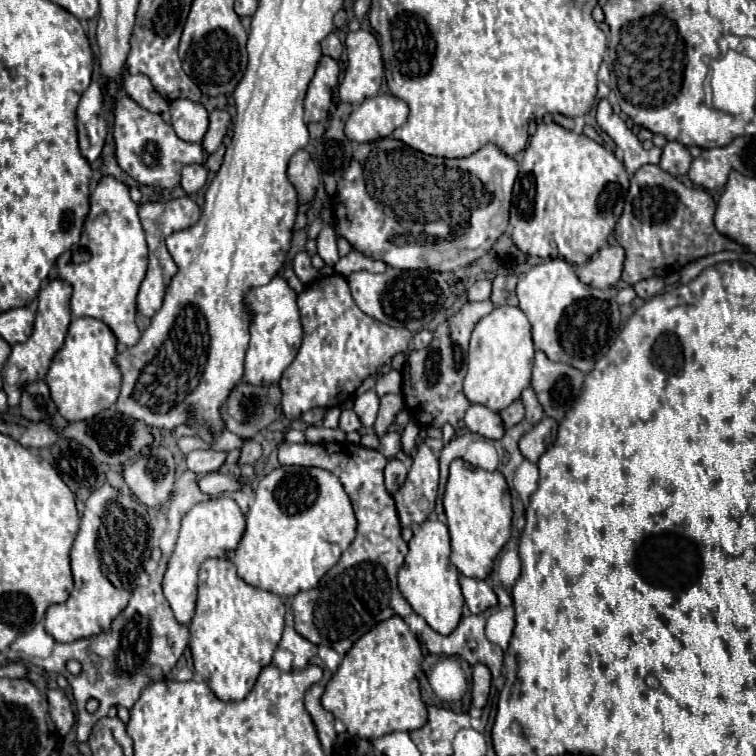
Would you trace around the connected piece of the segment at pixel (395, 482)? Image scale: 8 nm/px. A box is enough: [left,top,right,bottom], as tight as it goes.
[384,458,408,494]

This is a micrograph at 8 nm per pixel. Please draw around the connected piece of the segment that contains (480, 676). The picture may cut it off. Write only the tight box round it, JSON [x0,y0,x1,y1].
[472,664,490,708]

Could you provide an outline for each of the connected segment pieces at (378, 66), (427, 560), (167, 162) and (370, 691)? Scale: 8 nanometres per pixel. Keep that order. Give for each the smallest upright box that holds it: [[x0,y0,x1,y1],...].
[[338,30,384,106],[398,522,464,634],[112,94,204,188],[322,616,428,740]]

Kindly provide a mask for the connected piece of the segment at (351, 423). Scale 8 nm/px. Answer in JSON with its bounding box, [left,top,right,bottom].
[340,410,362,432]

